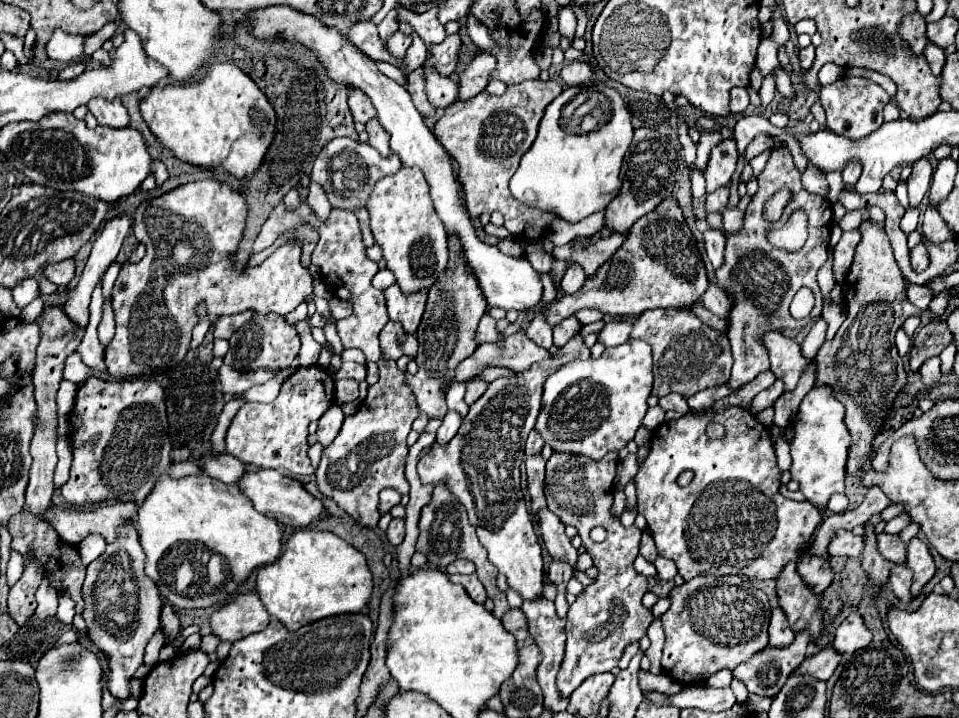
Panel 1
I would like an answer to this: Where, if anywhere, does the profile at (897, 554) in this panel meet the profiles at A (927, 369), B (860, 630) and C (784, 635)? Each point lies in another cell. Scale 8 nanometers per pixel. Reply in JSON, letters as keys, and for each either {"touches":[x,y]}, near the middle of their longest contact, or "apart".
{"A":"apart","B":"apart","C":"apart"}

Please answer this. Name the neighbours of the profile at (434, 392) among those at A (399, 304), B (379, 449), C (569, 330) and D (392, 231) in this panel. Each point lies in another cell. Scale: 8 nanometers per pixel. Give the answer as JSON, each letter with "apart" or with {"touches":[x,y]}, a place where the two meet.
{"A":{"touches":[422,314]},"B":{"touches":[415,397]},"C":"apart","D":{"touches":[447,265]}}

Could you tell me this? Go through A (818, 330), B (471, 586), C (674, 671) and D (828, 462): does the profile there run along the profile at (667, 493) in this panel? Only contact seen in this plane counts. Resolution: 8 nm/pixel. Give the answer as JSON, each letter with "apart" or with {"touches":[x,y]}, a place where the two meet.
{"A":"apart","B":"apart","C":{"touches":[719,576]},"D":{"touches":[815,506]}}

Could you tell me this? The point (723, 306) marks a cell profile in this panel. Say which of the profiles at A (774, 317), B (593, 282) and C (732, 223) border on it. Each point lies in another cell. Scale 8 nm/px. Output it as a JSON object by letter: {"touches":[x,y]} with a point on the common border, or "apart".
{"A":{"touches":[728,297]},"B":{"touches":[705,292]},"C":"apart"}

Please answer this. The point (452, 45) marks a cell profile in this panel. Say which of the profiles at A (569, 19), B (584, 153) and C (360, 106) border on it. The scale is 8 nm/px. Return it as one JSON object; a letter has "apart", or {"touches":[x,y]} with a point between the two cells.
{"A":"apart","B":"apart","C":"apart"}

